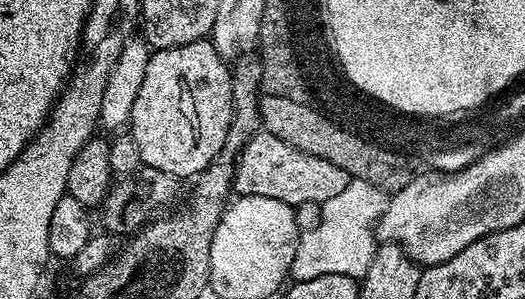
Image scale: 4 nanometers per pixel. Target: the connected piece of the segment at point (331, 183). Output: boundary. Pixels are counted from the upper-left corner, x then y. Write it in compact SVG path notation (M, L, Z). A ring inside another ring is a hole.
M261 129L248 138L234 160L231 190L237 196L274 197L274 201L300 209L303 203L321 205L335 197L345 189L349 178L338 165L294 149L286 141L274 137L274 133Z

